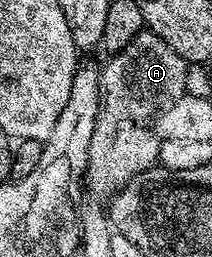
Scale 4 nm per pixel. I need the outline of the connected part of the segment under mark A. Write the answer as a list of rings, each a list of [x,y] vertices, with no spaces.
[[[146,29],[137,33],[125,49],[114,52],[111,59],[99,71],[100,107],[97,109],[96,125],[93,127],[92,140],[89,141],[88,165],[85,183],[91,186],[95,195],[110,196],[122,187],[128,186],[134,175],[148,171],[156,166],[159,157],[160,138],[153,130],[153,120],[160,110],[176,102],[188,90],[187,70],[189,64],[168,45],[157,33]]]

